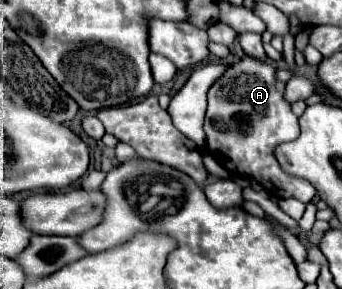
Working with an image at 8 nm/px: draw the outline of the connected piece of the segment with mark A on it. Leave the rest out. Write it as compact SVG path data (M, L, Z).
M243 57L241 61L227 63L225 67L225 73L207 93L205 135L209 153L229 173L255 179L271 197L295 197L309 203L315 195L313 185L285 173L273 155L273 147L299 137L297 117L283 97L285 85L275 79L277 67L253 57Z

